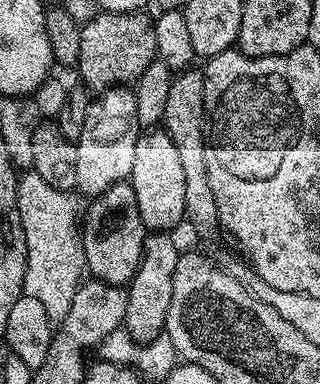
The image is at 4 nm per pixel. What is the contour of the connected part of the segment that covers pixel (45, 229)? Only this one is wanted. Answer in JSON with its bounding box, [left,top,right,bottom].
[16,172,86,320]

